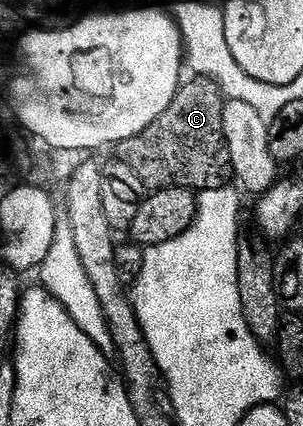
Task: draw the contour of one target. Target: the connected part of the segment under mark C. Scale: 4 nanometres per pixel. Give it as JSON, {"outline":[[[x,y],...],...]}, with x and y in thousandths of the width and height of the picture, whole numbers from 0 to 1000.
{"outline":[[[637,181],[601,192],[584,225],[446,322],[383,338],[383,371],[472,425],[482,451],[502,453],[601,439],[640,453],[746,437],[762,420],[756,362],[729,303],[736,225],[690,185]]]}

